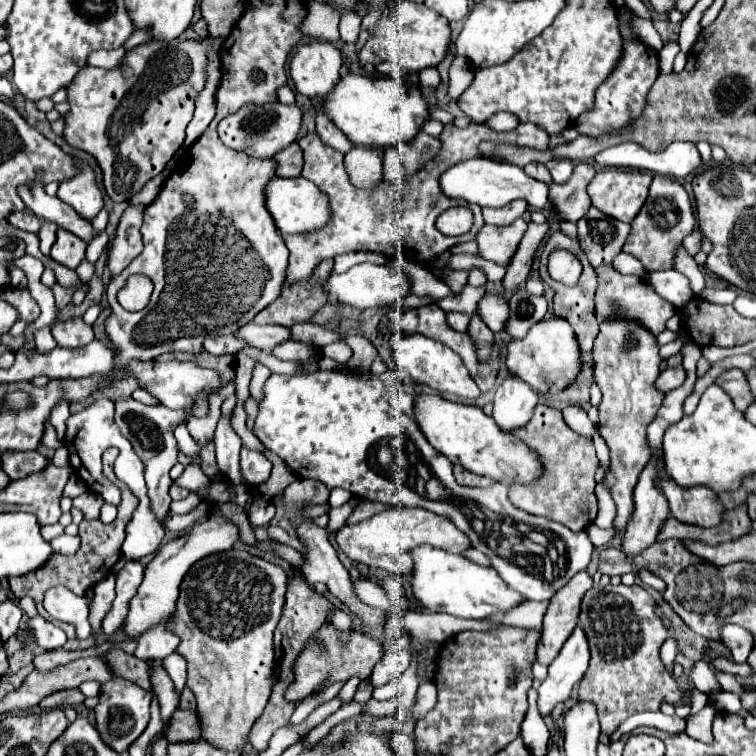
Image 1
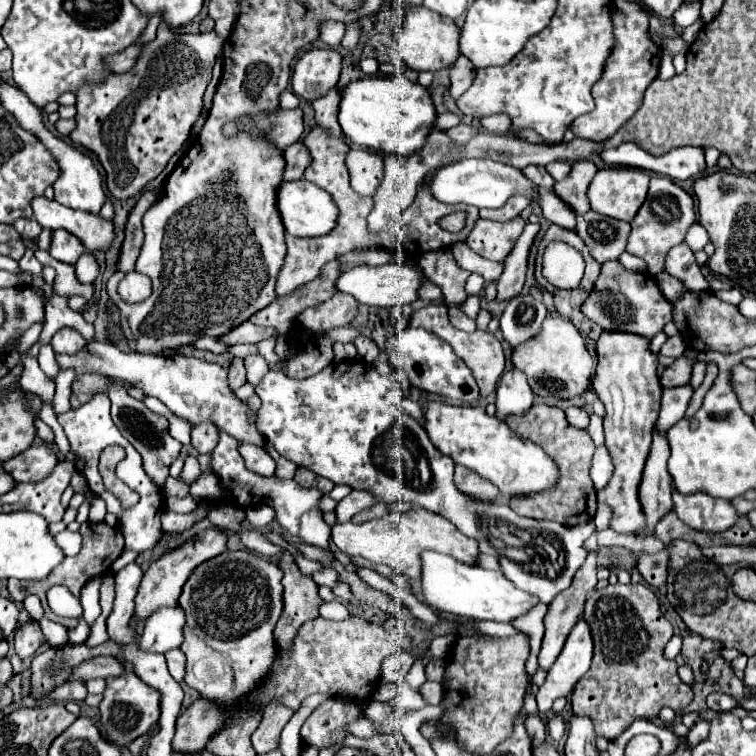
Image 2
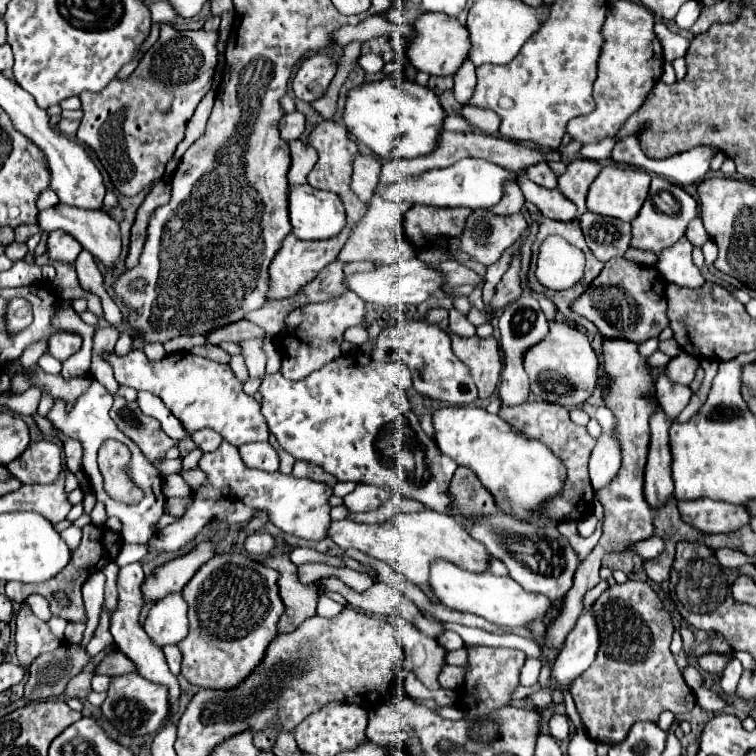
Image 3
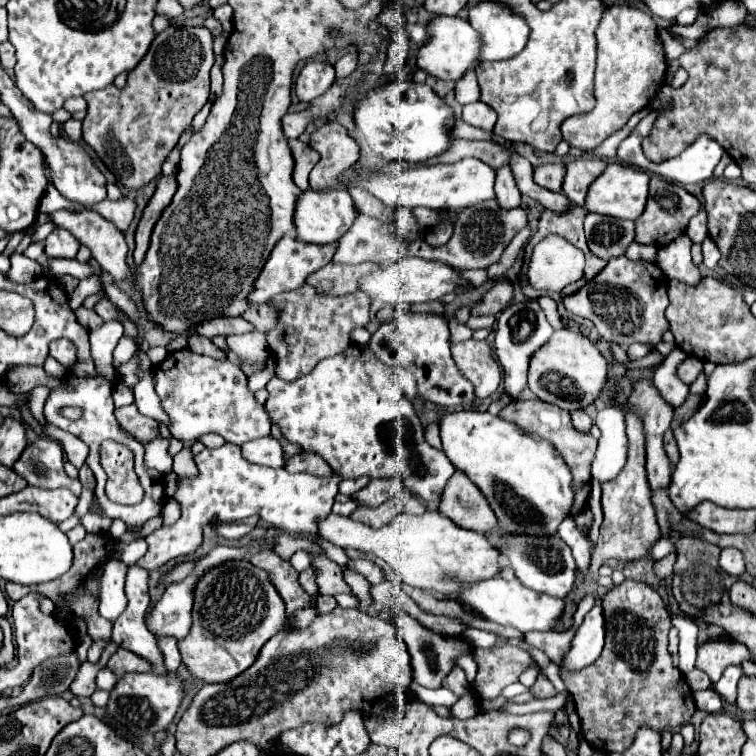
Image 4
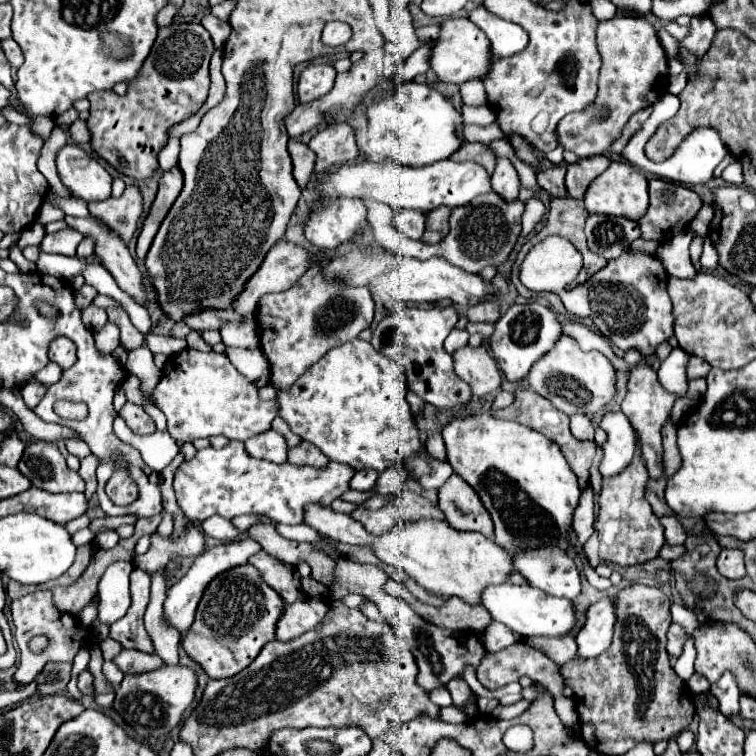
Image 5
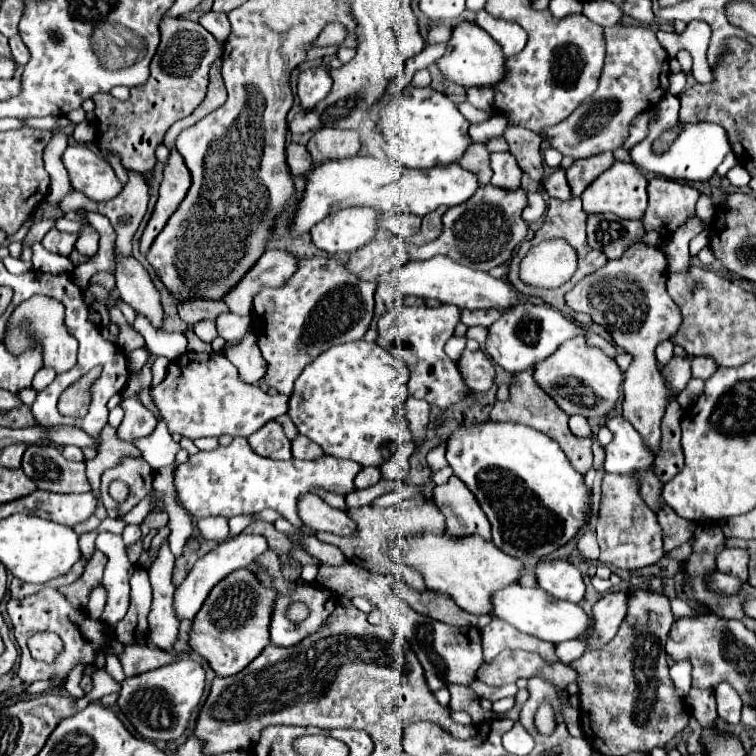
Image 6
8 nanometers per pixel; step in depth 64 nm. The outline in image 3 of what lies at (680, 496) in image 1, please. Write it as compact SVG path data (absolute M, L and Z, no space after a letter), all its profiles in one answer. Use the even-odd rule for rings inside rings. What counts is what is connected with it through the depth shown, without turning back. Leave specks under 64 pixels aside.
M710 498L682 500L682 502L678 500L678 510L686 524L706 534L738 530L740 526L748 524L748 518L750 518L744 506L726 504L726 502L718 502Z

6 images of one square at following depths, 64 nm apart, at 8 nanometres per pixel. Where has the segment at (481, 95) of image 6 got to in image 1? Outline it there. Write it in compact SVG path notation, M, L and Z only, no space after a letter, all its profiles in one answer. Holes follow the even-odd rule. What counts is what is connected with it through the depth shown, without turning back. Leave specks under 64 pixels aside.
M456 56L452 66L450 66L450 90L448 94L456 100L470 84L474 78L474 66L470 64L470 60L466 60L464 56Z

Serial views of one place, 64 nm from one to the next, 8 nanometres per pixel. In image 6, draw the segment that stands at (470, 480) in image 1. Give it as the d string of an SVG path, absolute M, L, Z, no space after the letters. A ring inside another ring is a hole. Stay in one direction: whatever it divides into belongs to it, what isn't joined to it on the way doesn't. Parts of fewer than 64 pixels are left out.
M456 476L434 488L434 504L446 518L444 532L448 536L478 534L484 540L490 540L490 522L486 520L486 514L478 500L474 500L474 494Z

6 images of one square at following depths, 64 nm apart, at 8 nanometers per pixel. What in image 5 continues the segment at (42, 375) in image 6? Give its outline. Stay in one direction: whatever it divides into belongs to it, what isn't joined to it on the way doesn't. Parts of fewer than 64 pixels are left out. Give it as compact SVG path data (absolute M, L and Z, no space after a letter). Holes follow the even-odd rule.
M48 362L48 364L36 374L36 382L50 386L50 384L54 384L56 380L60 380L60 376L62 376L62 368L60 368L56 362Z

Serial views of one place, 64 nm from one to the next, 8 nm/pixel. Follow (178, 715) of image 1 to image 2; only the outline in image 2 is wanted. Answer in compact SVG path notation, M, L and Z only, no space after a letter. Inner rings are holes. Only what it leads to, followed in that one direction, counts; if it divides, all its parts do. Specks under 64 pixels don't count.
M198 698L176 720L176 734L172 748L176 752L200 752L214 732L222 728L226 716L220 706Z

